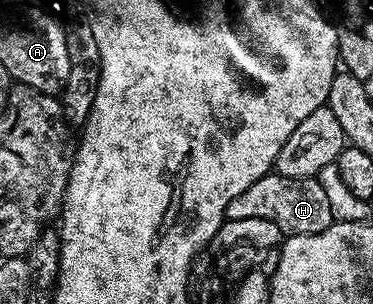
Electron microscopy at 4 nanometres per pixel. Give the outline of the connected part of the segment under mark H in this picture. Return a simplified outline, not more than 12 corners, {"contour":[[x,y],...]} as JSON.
{"contour":[[263,175],[227,221],[274,221],[285,236],[333,223],[319,178]]}

